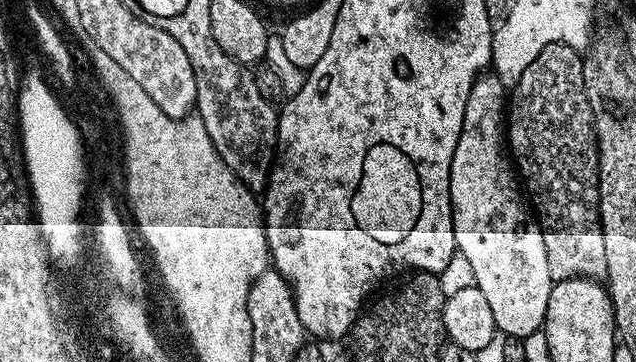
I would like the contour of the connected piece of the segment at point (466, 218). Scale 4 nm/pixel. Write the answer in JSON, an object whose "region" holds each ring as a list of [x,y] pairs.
{"region":[[[493,72],[479,73],[464,104],[464,124],[460,128],[456,152],[452,156],[450,203],[454,209],[454,245],[457,253],[463,254],[472,263],[474,284],[488,299],[488,308],[492,308],[492,320],[496,320],[502,334],[523,339],[543,329],[552,283],[548,272],[548,252],[544,252],[542,229],[524,201],[519,179],[508,157],[508,146],[504,141],[504,123],[507,118],[507,87],[502,85],[502,81]]]}

